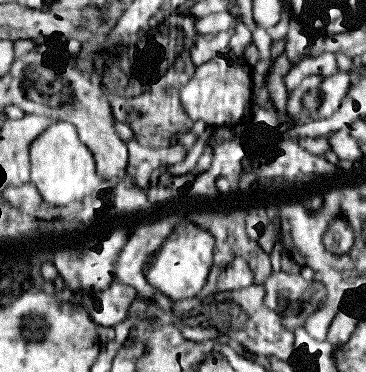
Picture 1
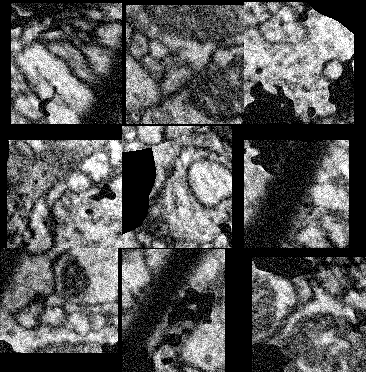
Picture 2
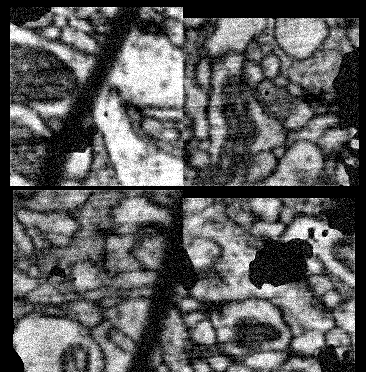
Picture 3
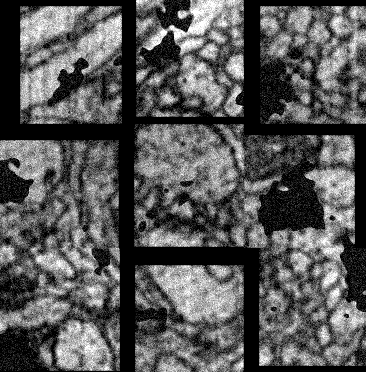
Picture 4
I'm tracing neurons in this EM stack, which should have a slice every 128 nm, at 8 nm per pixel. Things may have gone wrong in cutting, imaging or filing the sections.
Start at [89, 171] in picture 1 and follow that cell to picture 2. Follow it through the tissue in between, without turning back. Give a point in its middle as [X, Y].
[97, 270]

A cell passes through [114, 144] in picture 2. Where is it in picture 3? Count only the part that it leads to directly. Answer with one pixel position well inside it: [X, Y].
[264, 207]

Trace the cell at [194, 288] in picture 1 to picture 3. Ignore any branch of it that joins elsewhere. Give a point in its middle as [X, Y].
[123, 64]

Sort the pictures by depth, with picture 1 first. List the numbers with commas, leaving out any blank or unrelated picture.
1, 4, 3, 2

